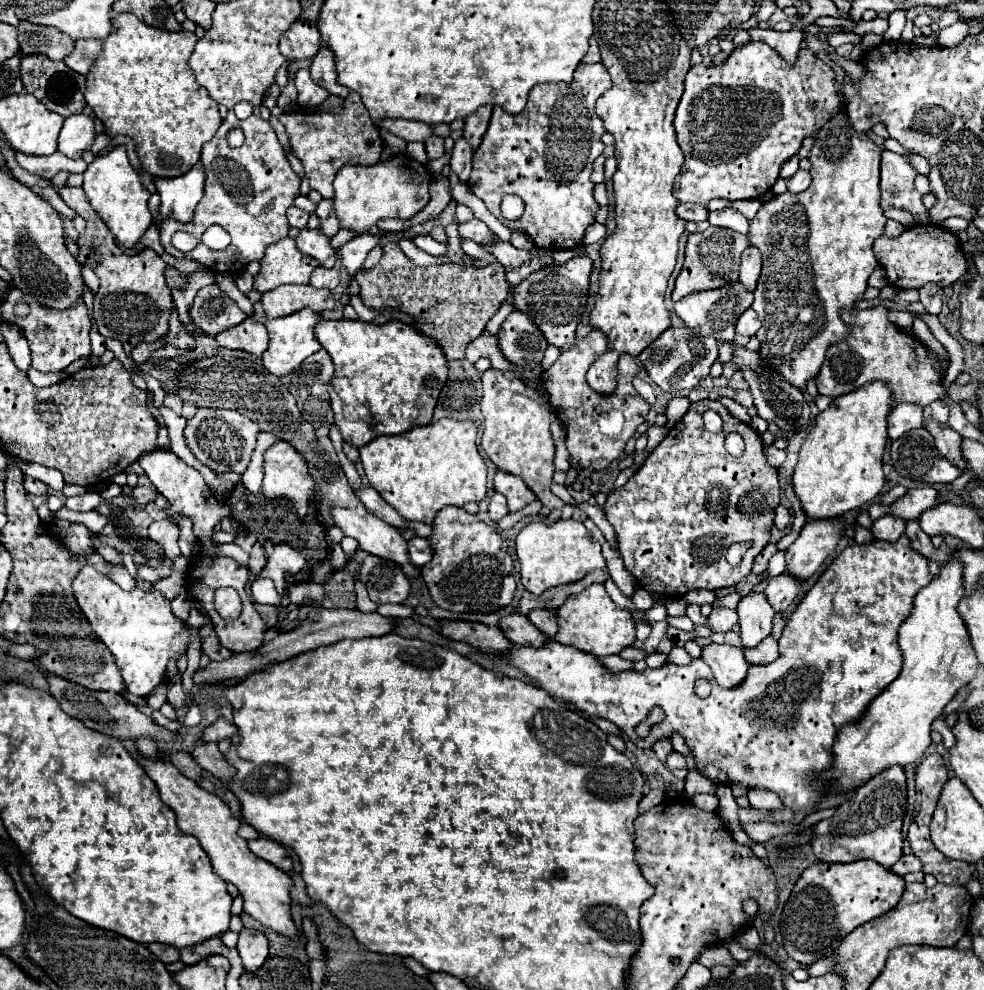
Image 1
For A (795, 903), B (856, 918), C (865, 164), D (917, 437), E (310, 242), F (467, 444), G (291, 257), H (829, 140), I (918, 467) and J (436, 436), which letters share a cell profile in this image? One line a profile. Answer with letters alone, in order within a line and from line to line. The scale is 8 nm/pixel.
A B
C H
D I
E
F J
G

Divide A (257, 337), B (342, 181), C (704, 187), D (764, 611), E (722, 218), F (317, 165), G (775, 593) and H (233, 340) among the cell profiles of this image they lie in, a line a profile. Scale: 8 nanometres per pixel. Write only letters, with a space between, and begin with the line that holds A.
A H
B
C
D
E
F
G

